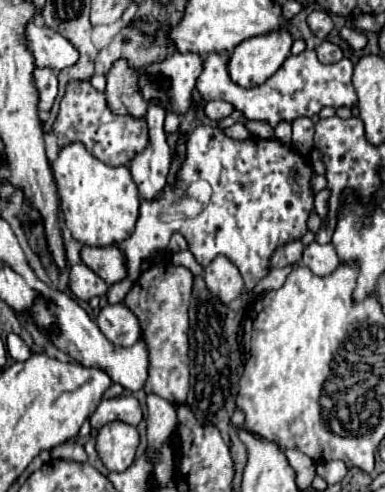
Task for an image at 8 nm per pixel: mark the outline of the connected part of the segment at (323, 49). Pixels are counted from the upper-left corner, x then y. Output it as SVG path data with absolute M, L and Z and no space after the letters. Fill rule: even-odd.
M322 41L318 47L316 47L316 53L318 53L318 59L322 63L336 63L342 59L342 53L340 53L340 47L330 43L330 41Z

